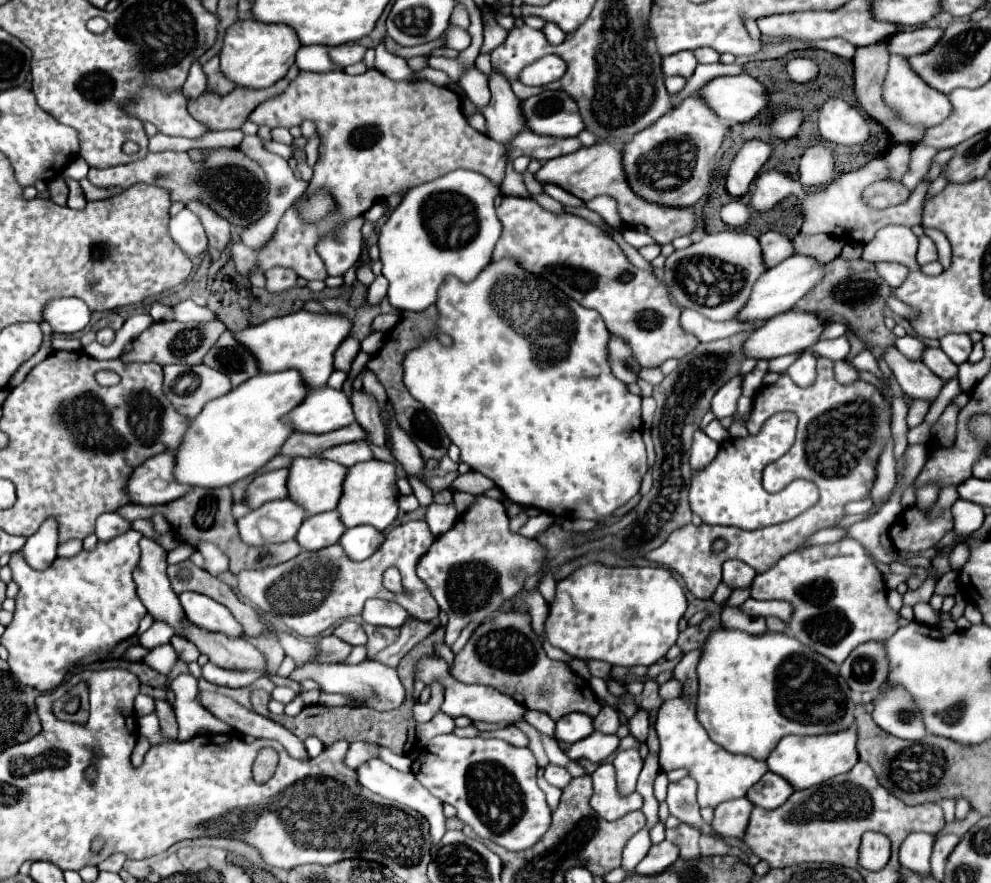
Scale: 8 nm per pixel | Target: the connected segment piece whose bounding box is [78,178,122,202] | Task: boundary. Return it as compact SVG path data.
M86 178L80 180L78 184L80 184L80 188L82 188L82 192L84 192L84 198L86 198L88 202L92 202L92 200L104 200L104 198L108 198L108 196L114 196L114 194L120 194L120 192L122 192L122 190L100 190L100 188L92 186Z

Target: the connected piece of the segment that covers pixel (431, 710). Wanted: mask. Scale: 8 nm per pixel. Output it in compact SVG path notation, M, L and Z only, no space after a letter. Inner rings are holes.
M432 684L432 698L428 704L416 704L414 706L414 720L420 722L428 722L436 712L440 712L440 700L442 698L442 688L440 684Z

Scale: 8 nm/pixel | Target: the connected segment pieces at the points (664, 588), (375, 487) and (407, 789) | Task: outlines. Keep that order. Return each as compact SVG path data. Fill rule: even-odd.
M592 562L556 584L550 614L544 622L548 642L580 660L602 660L612 666L650 666L666 656L678 640L678 622L686 612L686 594L670 570L618 568Z
M368 460L354 464L348 470L348 476L344 480L344 496L340 498L338 512L346 524L346 528L370 524L376 530L386 530L398 516L398 486L396 486L396 466L390 462L380 460Z
M376 758L376 760L370 760L370 762L366 762L366 764L362 764L362 766L358 768L358 782L360 782L364 788L368 788L370 792L376 792L376 794L380 794L380 796L384 796L384 798L390 798L390 800L394 800L394 802L400 802L400 804L406 804L406 806L418 810L418 812L428 820L428 824L430 824L430 834L432 834L434 842L440 842L440 838L442 838L444 832L446 832L446 818L444 818L444 814L442 814L442 800L438 800L436 796L432 796L410 772L394 770L392 766L388 766L386 762L382 762L382 760Z

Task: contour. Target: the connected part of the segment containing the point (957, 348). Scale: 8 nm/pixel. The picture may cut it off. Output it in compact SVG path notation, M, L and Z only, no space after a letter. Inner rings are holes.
M948 334L940 340L942 350L950 356L954 364L964 364L972 352L972 340L968 334Z

